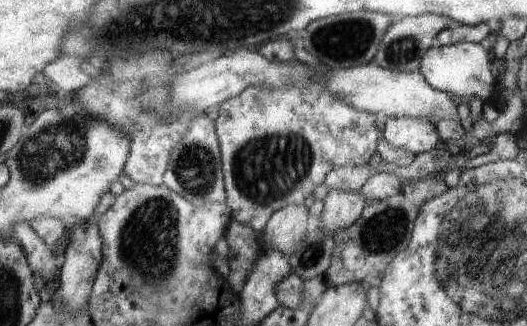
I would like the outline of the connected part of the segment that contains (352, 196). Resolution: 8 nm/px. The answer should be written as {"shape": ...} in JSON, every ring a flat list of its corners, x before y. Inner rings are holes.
{"shape":[[350,189,329,191,323,202,324,211,319,226,322,231,332,233,333,236,340,229,354,225,367,205,366,197,360,191,350,191]]}

